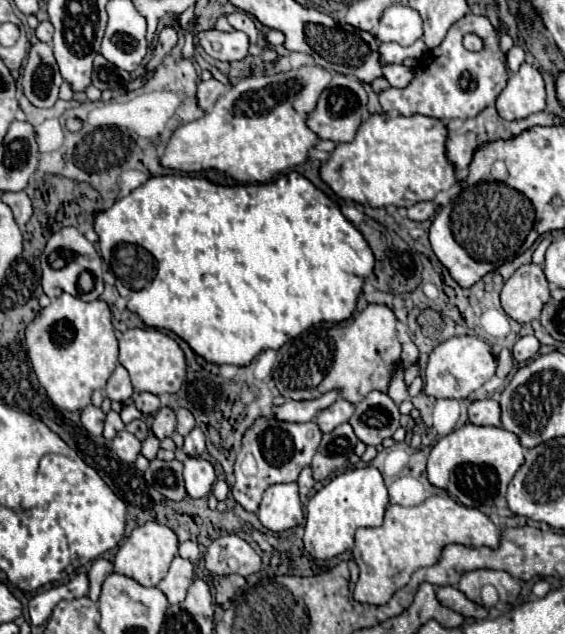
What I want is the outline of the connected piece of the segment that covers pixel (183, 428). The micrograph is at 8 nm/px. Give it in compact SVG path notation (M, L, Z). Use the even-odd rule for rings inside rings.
M178 409L176 411L176 417L178 417L178 427L176 427L176 431L180 433L180 435L186 435L190 429L194 429L194 417L190 415L190 411L186 411L186 409Z

